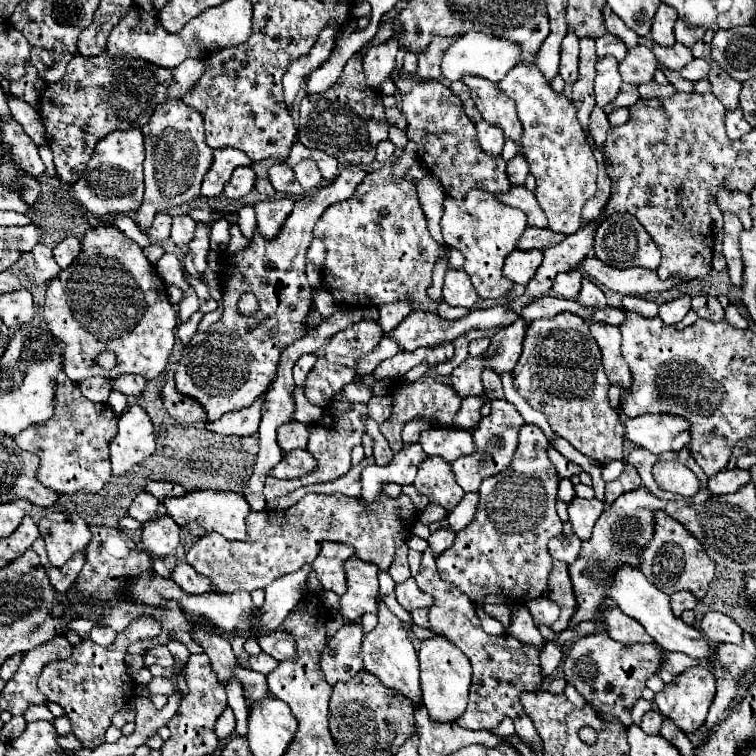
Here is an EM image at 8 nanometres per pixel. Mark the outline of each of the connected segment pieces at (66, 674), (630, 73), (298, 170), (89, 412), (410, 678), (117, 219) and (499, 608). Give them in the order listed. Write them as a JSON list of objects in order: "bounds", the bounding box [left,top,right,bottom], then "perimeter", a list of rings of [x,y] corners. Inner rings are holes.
[{"bounds":[39,617,161,747],"perimeter":[[[143,617],[139,621],[133,621],[123,633],[117,633],[117,639],[109,647],[101,647],[93,643],[91,639],[83,639],[69,659],[63,661],[51,661],[47,667],[43,667],[39,675],[39,689],[47,695],[49,701],[59,703],[67,717],[71,719],[71,727],[75,737],[85,747],[99,747],[105,739],[105,731],[111,725],[113,715],[133,697],[135,681],[131,679],[125,655],[127,647],[139,639],[151,639],[159,635],[161,627],[155,619]]]},{"bounds":[619,45,657,85],"perimeter":[[[637,45],[627,51],[627,57],[619,63],[619,73],[625,83],[639,85],[653,79],[653,73],[657,69],[657,59],[653,51],[645,45]]]},{"bounds":[293,159,323,191],"perimeter":[[[311,159],[301,161],[293,171],[295,171],[295,177],[297,177],[297,181],[301,183],[301,187],[303,187],[305,191],[317,189],[319,183],[321,183],[321,179],[323,179],[323,177],[319,175],[317,165],[315,165]]]},{"bounds":[15,371,117,495],"perimeter":[[[65,371],[57,375],[55,389],[55,415],[43,425],[31,425],[23,429],[15,443],[39,457],[37,479],[45,487],[59,495],[73,495],[77,491],[99,493],[111,477],[109,441],[117,433],[117,415],[105,403],[91,403],[83,399],[79,385],[67,379]]]},{"bounds":[359,601,421,707],"perimeter":[[[379,601],[379,623],[373,631],[365,633],[363,637],[363,647],[359,657],[363,659],[363,665],[367,671],[371,671],[373,675],[377,675],[381,679],[383,685],[401,691],[411,703],[413,707],[421,707],[421,687],[419,687],[419,659],[417,659],[417,651],[407,635],[407,629],[403,627],[403,623],[383,605],[383,601]]]},{"bounds":[113,215,151,247],"perimeter":[[[115,215],[115,217],[113,217],[113,225],[115,225],[123,235],[127,235],[127,237],[133,239],[133,241],[137,241],[139,247],[147,247],[147,243],[151,243],[149,237],[135,225],[135,221],[133,221],[131,217],[127,217],[127,215]]]},{"bounds":[483,605,511,627],"perimeter":[[[483,605],[483,611],[489,615],[489,617],[493,617],[493,619],[497,619],[497,621],[501,621],[505,627],[509,625],[509,621],[511,621],[511,609],[507,607],[507,605]]]}]

